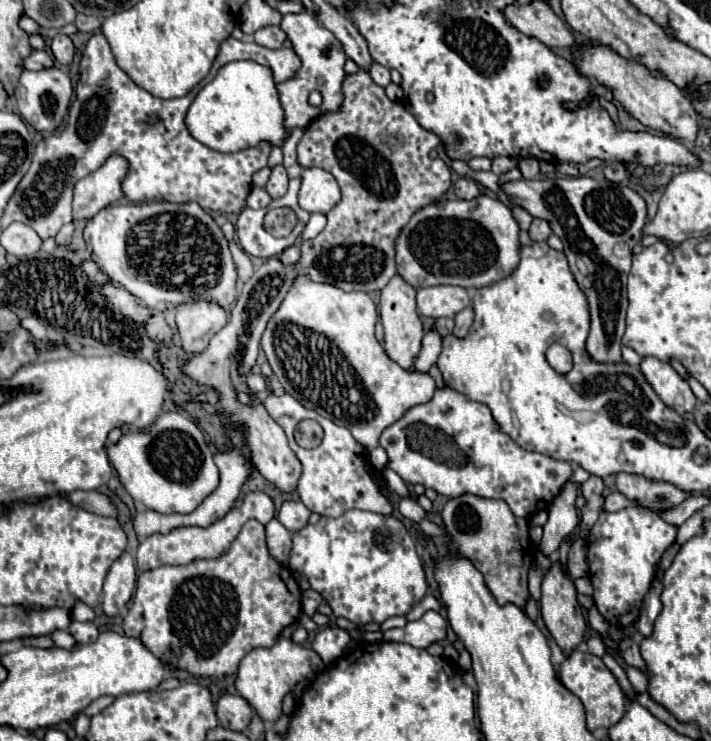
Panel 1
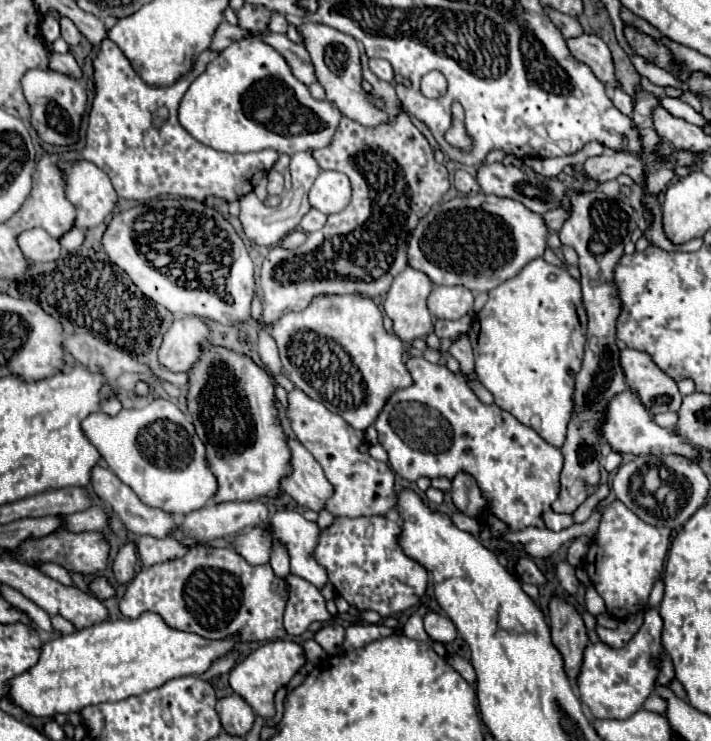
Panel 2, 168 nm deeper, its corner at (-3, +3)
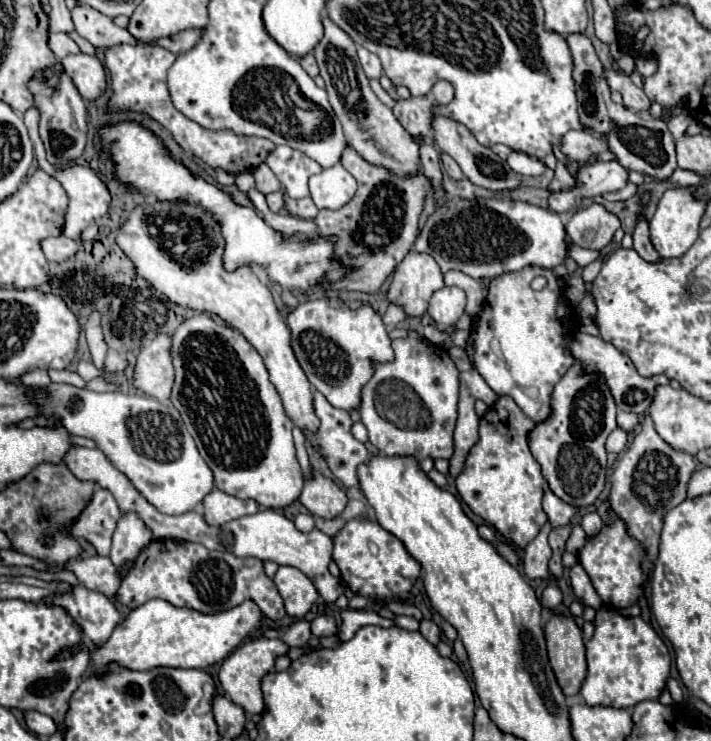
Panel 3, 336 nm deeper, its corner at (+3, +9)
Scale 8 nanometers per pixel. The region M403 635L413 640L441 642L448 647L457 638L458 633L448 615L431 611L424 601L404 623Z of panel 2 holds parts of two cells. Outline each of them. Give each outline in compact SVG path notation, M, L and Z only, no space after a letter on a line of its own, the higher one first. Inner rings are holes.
M424 601L423 604L420 604L418 609L411 614L407 622L404 623L403 635L408 638L413 638L413 640L429 641L429 637L426 635L423 628L423 618L429 610L430 609L426 601Z
M431 610L423 618L423 628L431 643L441 642L447 647L454 642L458 635L456 626L448 615Z

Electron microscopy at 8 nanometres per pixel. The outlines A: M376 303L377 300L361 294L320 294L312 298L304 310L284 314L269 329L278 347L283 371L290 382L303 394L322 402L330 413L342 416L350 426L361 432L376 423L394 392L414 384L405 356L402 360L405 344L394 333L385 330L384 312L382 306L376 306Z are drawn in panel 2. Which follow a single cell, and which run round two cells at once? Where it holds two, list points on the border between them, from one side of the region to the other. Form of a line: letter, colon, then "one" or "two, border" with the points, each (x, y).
A: one

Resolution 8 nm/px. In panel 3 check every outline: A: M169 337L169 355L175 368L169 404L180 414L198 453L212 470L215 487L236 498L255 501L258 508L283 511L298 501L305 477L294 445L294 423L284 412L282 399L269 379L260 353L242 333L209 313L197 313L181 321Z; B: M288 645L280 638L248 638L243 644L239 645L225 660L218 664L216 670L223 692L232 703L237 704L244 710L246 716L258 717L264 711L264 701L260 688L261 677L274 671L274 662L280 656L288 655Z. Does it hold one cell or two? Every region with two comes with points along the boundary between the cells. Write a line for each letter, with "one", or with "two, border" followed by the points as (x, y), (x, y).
A: one
B: one

